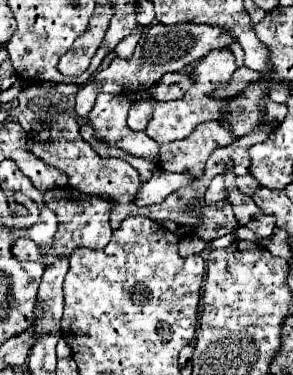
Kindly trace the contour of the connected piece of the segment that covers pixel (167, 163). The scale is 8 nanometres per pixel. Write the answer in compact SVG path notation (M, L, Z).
M203 122L191 132L191 136L161 146L161 168L167 172L191 172L191 176L203 176L209 154L217 148L225 148L235 142L231 130L219 122Z

